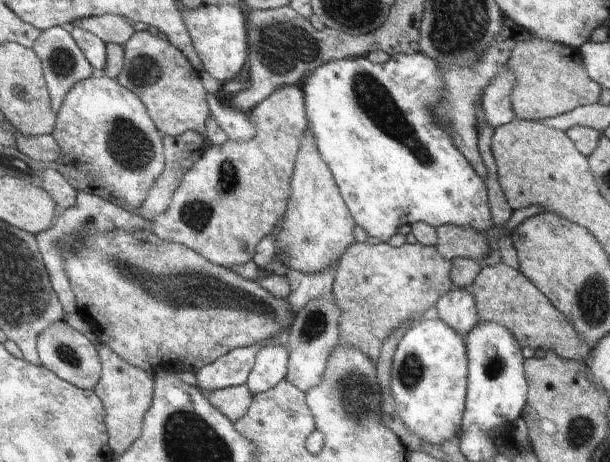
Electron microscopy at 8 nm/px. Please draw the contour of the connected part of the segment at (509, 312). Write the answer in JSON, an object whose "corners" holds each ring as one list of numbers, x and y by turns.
{"corners":[[498,263,494,266,481,268,478,276,468,292,476,300,479,322,496,322,508,328,514,338,517,338,521,348,542,348,552,350,556,356,564,360,580,360,586,362,590,356,590,348,586,342,580,342,580,336,572,328,566,316,552,306,546,296,543,296,534,284,531,284,519,271,510,266]]}

